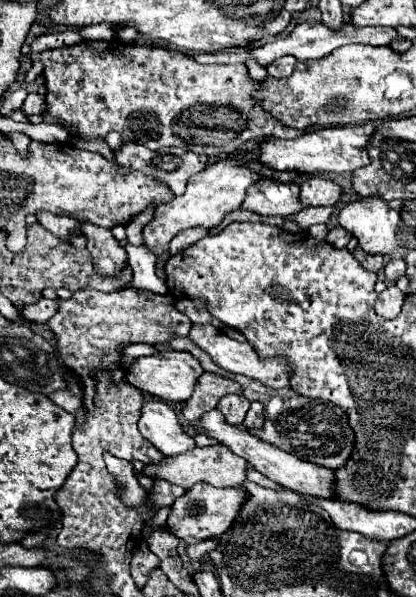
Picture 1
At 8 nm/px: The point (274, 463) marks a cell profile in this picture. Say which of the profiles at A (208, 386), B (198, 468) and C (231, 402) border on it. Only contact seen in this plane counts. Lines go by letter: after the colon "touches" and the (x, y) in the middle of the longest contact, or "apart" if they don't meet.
A: touches (206, 412)
B: touches (234, 452)
C: touches (225, 418)

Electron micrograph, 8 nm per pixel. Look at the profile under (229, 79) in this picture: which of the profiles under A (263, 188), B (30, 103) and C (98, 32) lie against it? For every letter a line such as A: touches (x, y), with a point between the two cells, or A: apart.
A: apart
B: touches (46, 105)
C: touches (98, 40)

